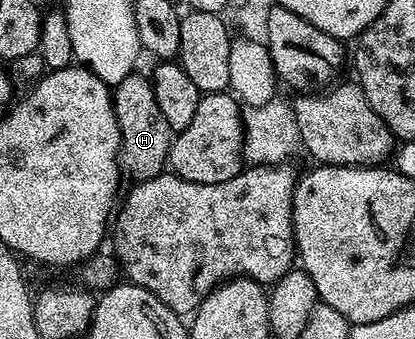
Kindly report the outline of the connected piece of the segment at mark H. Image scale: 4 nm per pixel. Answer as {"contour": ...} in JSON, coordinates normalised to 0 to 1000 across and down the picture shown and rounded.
{"contour":[[[320,215],[304,224],[292,245],[277,248],[270,268],[270,307],[289,383],[292,507],[318,534],[340,540],[398,513],[405,454],[414,437],[419,389],[390,339],[381,298],[373,295],[364,230],[354,218]]]}

